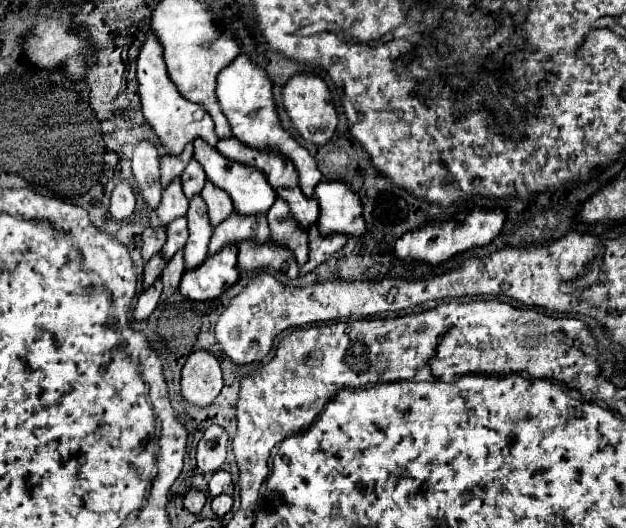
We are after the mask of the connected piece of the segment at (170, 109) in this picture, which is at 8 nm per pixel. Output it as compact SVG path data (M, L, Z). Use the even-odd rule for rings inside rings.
M153 31L147 33L147 41L139 51L137 57L137 79L139 79L139 95L141 95L141 105L143 105L143 115L151 123L153 131L159 135L161 143L169 153L179 155L187 143L191 143L195 137L205 139L211 147L217 145L217 135L213 131L213 121L205 107L185 99L175 83L169 79L165 61L163 61L163 45L157 39Z

